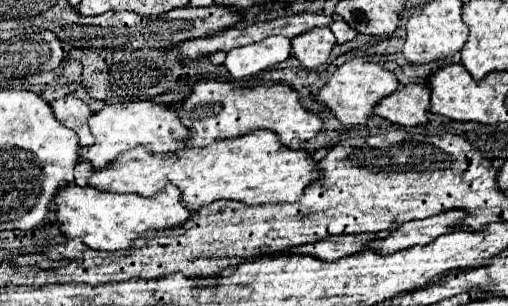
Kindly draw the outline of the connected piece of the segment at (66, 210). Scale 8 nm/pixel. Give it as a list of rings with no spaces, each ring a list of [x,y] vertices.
[[[70,184],[66,190],[58,192],[58,198],[54,198],[58,206],[58,222],[60,230],[66,238],[82,238],[82,242],[94,250],[100,252],[116,252],[126,250],[134,244],[136,238],[148,236],[152,232],[164,234],[168,230],[174,230],[182,226],[192,212],[182,204],[180,192],[176,186],[166,186],[162,194],[156,194],[152,198],[144,198],[138,194],[116,194],[116,192],[102,192],[92,186],[76,186]]]

